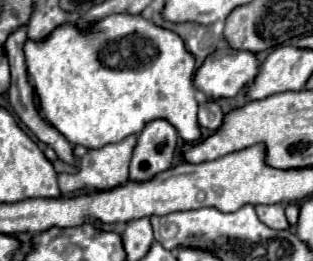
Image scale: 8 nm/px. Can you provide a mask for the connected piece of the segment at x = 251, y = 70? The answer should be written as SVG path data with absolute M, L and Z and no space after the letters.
M231 47L213 51L193 75L193 85L209 99L237 95L257 75L259 63L253 53Z

